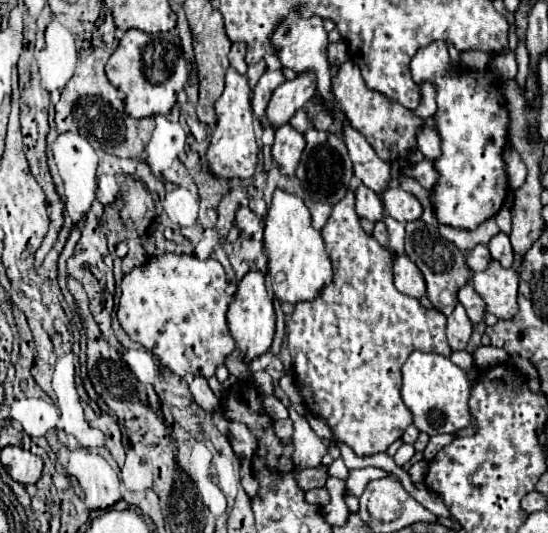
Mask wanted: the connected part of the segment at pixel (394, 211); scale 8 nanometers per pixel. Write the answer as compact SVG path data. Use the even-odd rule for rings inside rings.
M389 186L383 192L381 200L383 200L383 206L385 206L387 214L401 224L419 220L421 214L423 214L423 208L421 208L419 200L413 194L405 192L401 186Z

